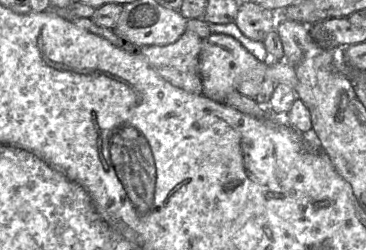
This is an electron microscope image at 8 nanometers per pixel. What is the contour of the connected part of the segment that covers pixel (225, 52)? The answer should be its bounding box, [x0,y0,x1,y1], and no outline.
[199,33,297,102]

